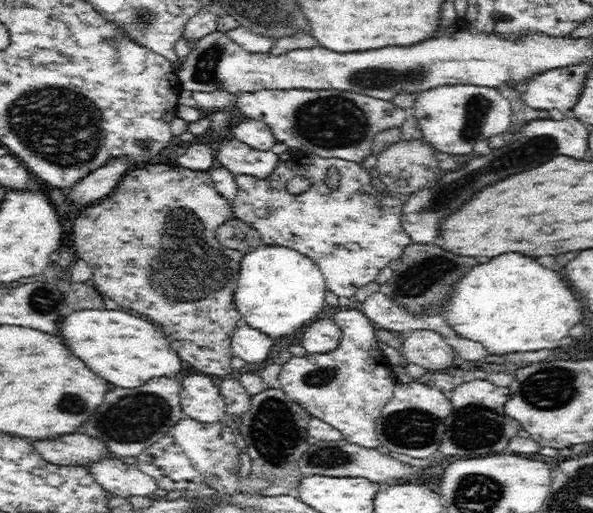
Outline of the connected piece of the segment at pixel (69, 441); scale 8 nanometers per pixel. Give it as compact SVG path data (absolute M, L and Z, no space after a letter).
M81 431L35 440L33 445L42 459L60 466L88 466L113 456L101 440Z

